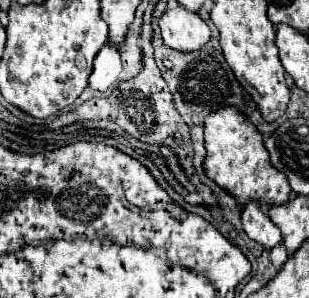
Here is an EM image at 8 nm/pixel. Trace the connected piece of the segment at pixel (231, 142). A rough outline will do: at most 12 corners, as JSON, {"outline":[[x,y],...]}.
{"outline":[[234,106],[204,120],[206,174],[238,204],[290,198],[262,134]]}

